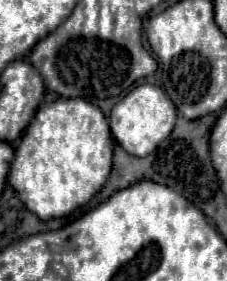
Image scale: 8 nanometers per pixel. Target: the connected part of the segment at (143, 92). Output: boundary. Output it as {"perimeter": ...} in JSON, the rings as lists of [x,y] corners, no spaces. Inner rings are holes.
{"perimeter":[[[140,84],[130,90],[110,114],[110,130],[116,142],[132,156],[148,156],[156,150],[156,146],[170,136],[176,124],[176,106],[168,98],[168,94],[154,84]]]}

